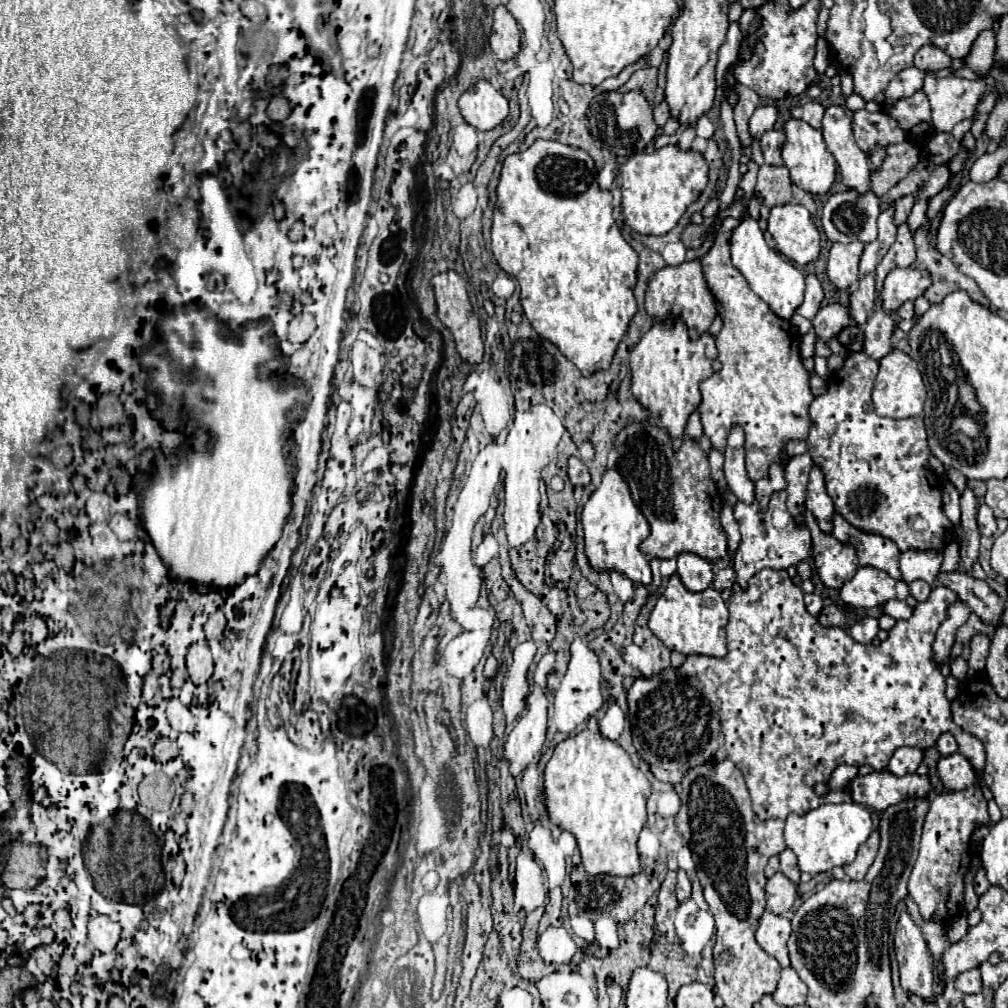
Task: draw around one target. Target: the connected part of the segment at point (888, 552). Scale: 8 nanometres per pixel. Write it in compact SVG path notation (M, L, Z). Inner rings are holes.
M839 514L833 516L835 530L833 536L837 540L843 540L843 544L851 544L857 552L859 566L873 566L877 570L885 570L895 580L903 580L903 574L899 570L899 548L887 538L859 532L857 528L849 526Z

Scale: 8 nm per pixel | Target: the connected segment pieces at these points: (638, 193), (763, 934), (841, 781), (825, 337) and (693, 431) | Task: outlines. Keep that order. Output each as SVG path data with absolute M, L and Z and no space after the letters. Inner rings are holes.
M667 144L663 148L655 150L643 150L627 158L627 162L619 170L619 186L621 186L621 212L623 212L623 222L631 226L639 234L653 234L653 236L663 236L671 228L677 226L679 218L685 214L687 206L693 204L701 192L705 190L709 180L709 164L705 156L697 150L681 150L677 144Z
M765 912L757 928L757 944L769 956L775 956L781 966L789 966L791 964L787 952L789 934L791 934L791 922L785 916L775 916L771 912Z
M835 768L835 772L831 774L829 780L829 788L831 790L841 790L841 786L845 786L849 780L853 780L857 776L857 768Z
M829 304L825 308L821 308L817 312L817 316L813 318L813 328L819 340L823 340L825 344L829 340L833 340L843 328L847 328L851 322L847 308L841 304Z
M693 412L693 414L691 414L691 418L689 418L689 424L687 424L685 432L687 432L691 438L695 438L695 440L697 440L697 438L703 434L701 418L699 418L699 414L697 414L697 412Z

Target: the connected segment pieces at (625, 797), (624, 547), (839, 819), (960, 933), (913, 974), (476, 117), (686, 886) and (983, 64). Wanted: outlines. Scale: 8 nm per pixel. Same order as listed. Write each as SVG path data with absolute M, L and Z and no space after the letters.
M595 716L583 732L557 744L545 766L545 806L551 822L569 830L579 844L583 866L589 874L635 876L639 874L637 838L645 826L645 804L651 784L641 770L635 770L629 754L601 736Z
M617 468L603 474L601 486L591 494L581 516L585 528L585 554L595 572L619 572L637 586L649 586L653 582L649 562L639 552L639 544L649 536L649 524L633 504L629 488Z
M857 802L841 804L821 804L819 808L807 812L805 816L789 814L785 820L785 844L797 854L799 870L809 874L827 872L835 866L845 866L855 860L859 844L867 840L873 830L871 814L867 806Z
M957 918L951 926L949 926L949 932L947 932L947 936L949 936L949 942L951 944L955 944L955 942L959 942L965 934L967 934L967 918Z
M901 912L897 922L895 956L899 962L903 990L919 994L925 1000L933 1000L933 960L927 942L909 912Z
M479 80L459 98L459 108L465 122L477 130L493 130L509 116L507 100L485 80Z
M679 870L677 874L677 900L685 902L691 896L691 882L687 878L687 874L683 870Z
M983 30L973 42L969 56L965 58L965 64L981 76L985 76L995 62L995 36L997 34L993 30Z

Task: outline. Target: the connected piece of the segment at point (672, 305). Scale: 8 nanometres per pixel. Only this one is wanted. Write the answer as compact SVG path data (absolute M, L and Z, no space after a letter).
M697 258L697 260L691 260L691 262L683 262L679 266L661 268L647 286L645 308L657 320L665 320L671 314L679 314L685 320L687 328L689 328L691 340L701 338L707 332L707 328L711 326L711 322L715 320L715 316L717 316L715 296L711 294L711 290L707 286L707 280L703 276L701 260Z

